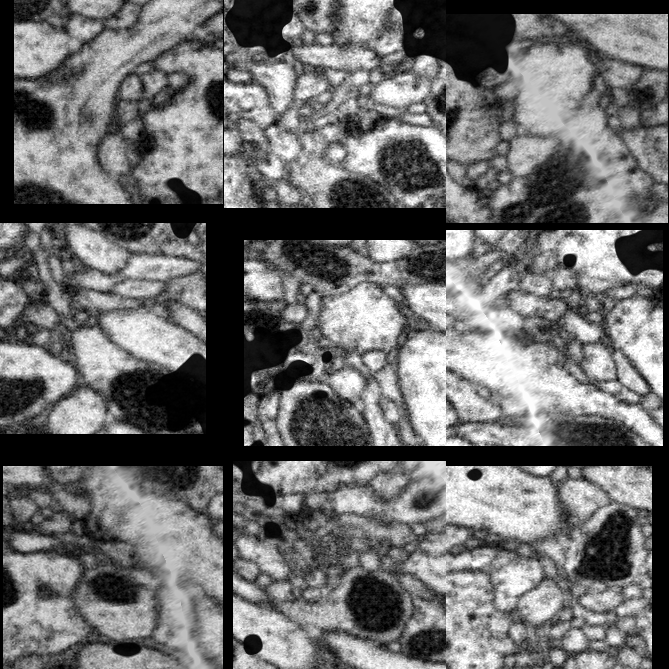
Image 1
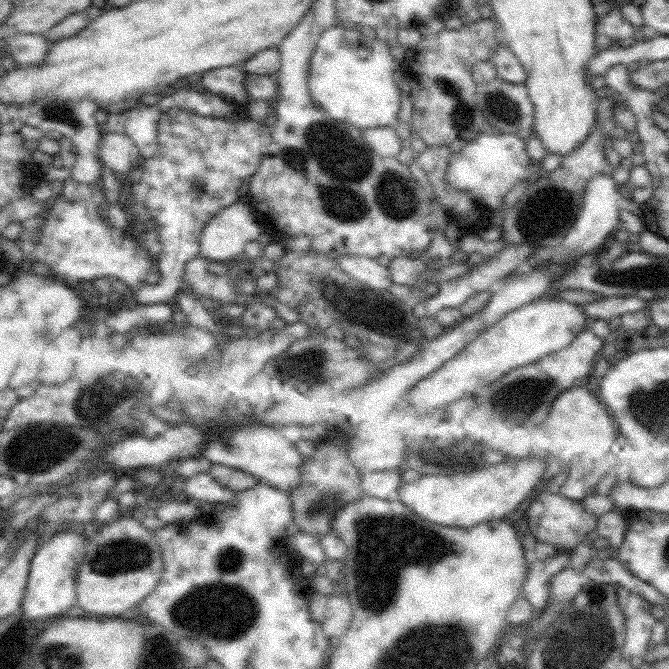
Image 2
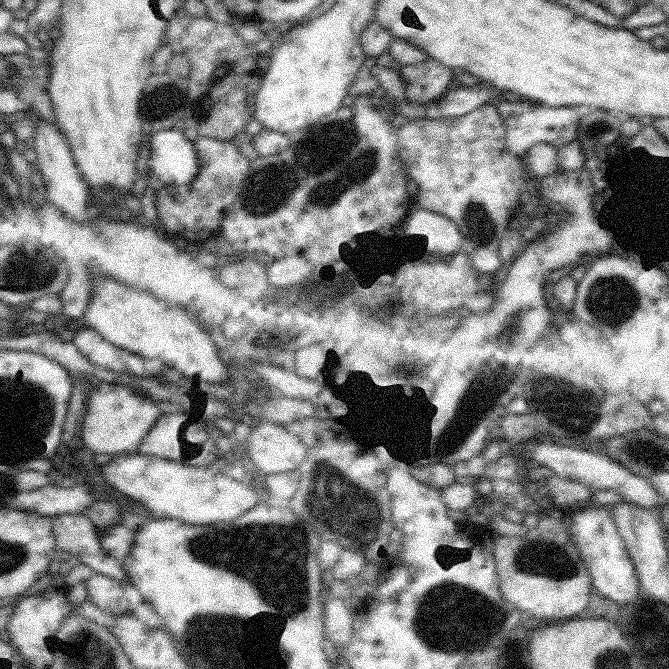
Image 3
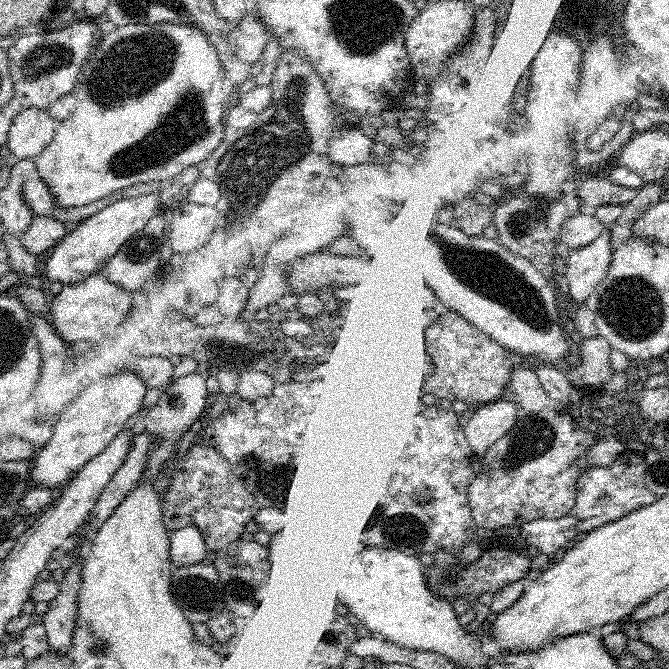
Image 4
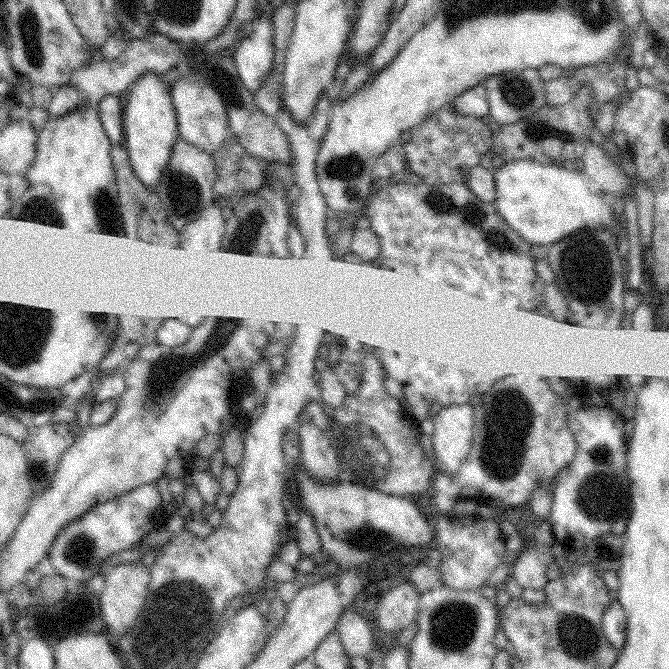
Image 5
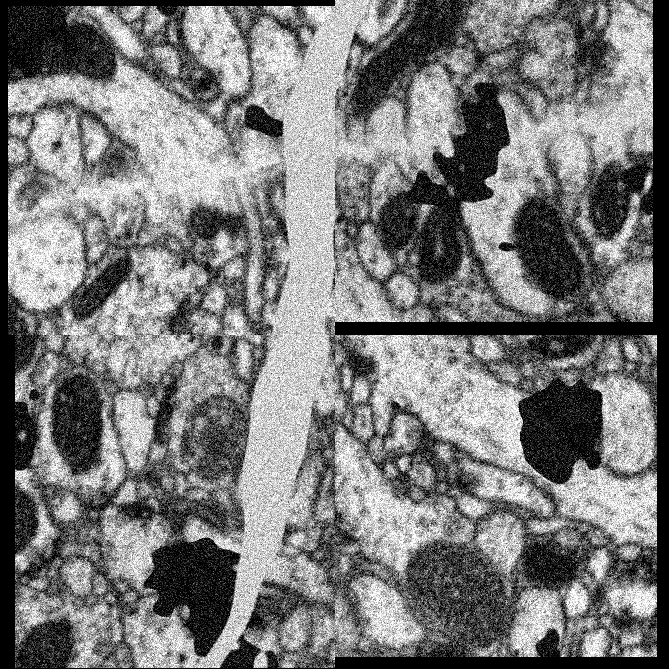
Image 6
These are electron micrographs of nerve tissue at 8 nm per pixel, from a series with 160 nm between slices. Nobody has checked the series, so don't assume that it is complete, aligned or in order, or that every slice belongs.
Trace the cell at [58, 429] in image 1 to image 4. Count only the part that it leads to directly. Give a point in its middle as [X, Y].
[94, 307]

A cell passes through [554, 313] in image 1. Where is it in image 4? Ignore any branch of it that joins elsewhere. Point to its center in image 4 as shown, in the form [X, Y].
[529, 473]

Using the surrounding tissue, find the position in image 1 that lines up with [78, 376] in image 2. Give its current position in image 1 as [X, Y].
[571, 380]

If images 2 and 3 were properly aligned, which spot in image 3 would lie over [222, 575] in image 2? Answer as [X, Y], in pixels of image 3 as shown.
[450, 579]

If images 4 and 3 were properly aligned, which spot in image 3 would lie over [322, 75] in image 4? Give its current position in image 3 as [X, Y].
[403, 580]

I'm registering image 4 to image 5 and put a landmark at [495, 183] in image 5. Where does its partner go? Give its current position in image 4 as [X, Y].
[267, 526]

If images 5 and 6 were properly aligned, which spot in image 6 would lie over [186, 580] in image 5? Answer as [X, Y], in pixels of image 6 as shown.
[439, 550]

